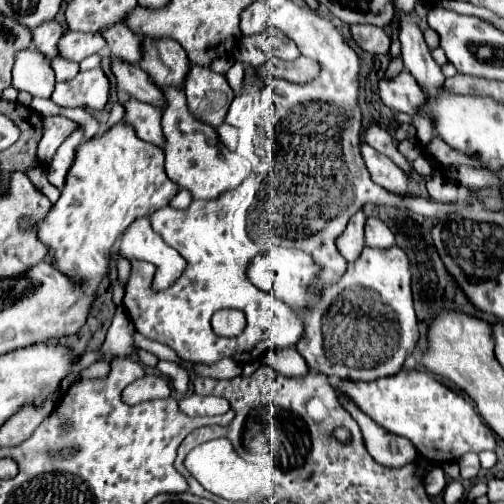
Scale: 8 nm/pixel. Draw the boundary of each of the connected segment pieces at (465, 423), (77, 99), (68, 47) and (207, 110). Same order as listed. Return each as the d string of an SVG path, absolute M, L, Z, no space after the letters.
M402 368L398 374L378 378L378 382L340 380L336 388L378 426L410 440L420 458L424 458L428 464L458 462L468 452L496 448L496 434L488 424L482 422L476 408L422 370Z
M94 68L88 72L80 72L68 82L56 84L56 90L52 92L52 102L62 108L90 106L102 110L108 102L108 90L110 84L102 68Z
M66 32L66 34L62 34L62 38L58 42L58 58L64 58L70 62L82 62L86 56L102 52L104 46L106 46L106 42L100 34Z
M192 64L186 74L184 94L188 98L190 112L214 128L222 124L232 104L230 100L234 100L234 92L230 90L224 74L216 74L210 68L196 64Z

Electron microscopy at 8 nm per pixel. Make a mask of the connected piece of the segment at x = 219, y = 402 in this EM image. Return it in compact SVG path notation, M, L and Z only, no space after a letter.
M186 394L180 402L180 412L194 418L194 416L215 416L228 412L228 400L218 396L200 396L200 394Z

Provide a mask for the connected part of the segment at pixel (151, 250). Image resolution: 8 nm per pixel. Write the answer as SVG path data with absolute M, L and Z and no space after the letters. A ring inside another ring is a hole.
M140 218L126 230L120 240L120 256L128 260L144 260L156 266L155 290L165 290L174 284L184 268L184 258L174 248L166 246L160 234L154 234L150 220Z

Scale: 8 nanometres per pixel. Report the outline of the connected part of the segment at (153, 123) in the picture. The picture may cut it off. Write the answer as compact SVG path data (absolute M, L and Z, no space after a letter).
M136 98L122 100L122 106L126 110L122 124L130 124L142 140L162 146L162 126L160 126L162 110L158 110L148 102L140 102Z

